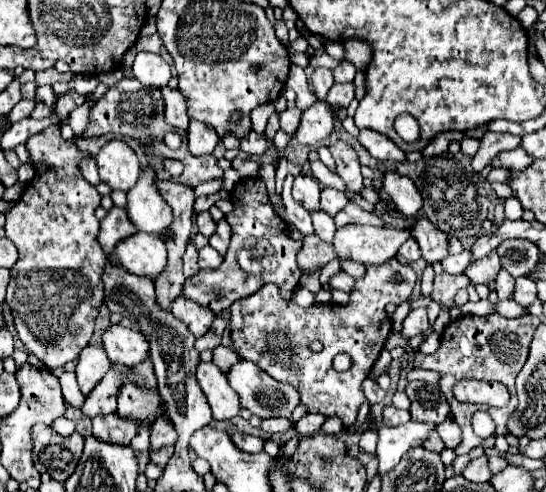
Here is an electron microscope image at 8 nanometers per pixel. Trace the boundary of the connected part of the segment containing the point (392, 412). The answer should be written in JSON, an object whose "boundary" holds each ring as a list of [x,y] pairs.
{"boundary":[[[385,406],[381,416],[383,416],[383,424],[385,426],[399,426],[399,424],[405,424],[405,422],[411,420],[407,410],[399,410],[395,406]]]}

